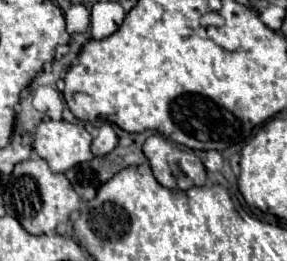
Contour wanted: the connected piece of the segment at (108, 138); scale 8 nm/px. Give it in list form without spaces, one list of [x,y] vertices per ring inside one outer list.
[[[103,124],[103,126],[99,128],[99,134],[97,134],[95,140],[93,140],[93,146],[91,146],[93,154],[95,154],[95,156],[105,156],[105,154],[109,154],[115,146],[117,146],[117,134],[115,134],[113,126],[111,126],[111,124]]]

